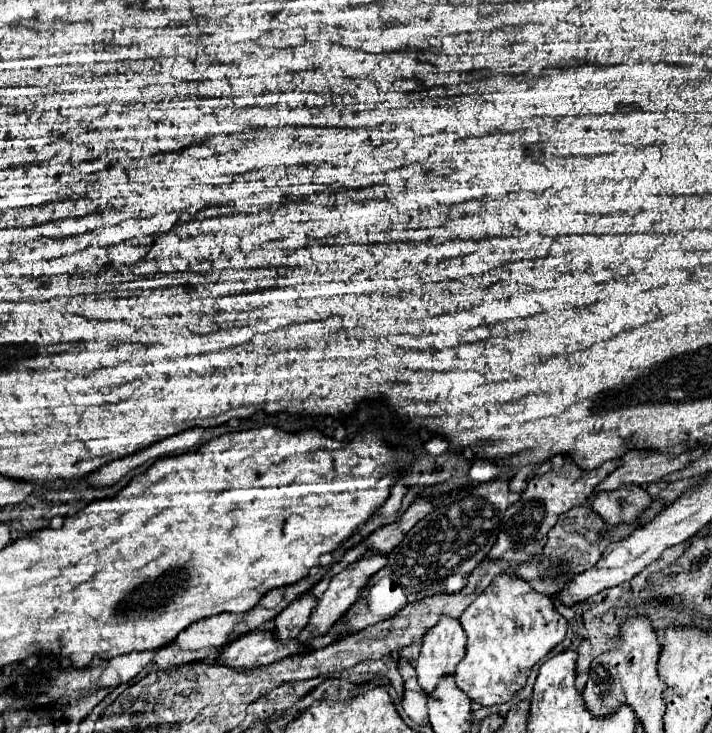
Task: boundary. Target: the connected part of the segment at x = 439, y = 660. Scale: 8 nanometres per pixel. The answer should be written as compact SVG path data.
M440 616L438 624L422 636L422 650L416 660L418 684L424 692L432 692L436 680L444 674L454 674L456 664L464 656L466 632L456 618Z

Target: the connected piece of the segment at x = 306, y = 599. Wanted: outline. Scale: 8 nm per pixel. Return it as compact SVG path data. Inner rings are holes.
M310 592L302 594L294 602L290 602L278 616L276 616L276 634L280 634L280 640L296 638L306 624L310 622L310 614L316 608L318 598Z

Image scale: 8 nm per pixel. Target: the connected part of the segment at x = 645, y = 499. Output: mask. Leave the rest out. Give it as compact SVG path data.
M624 484L612 492L598 492L592 498L592 508L608 522L634 522L636 516L648 508L650 494L638 484Z

